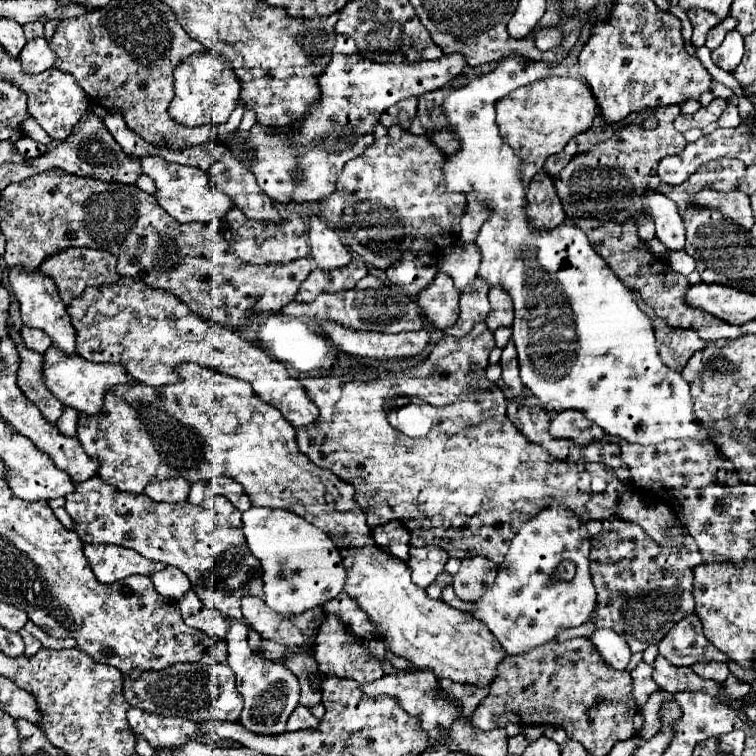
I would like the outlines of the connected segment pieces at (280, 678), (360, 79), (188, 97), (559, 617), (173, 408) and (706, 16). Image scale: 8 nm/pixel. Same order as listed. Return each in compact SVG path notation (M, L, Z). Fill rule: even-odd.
M228 618L228 666L236 674L236 688L240 696L244 698L244 710L240 714L240 722L256 734L282 734L286 732L286 720L292 714L292 710L298 706L298 696L300 696L300 686L296 674L292 674L286 666L266 660L258 654L254 654L248 648L248 632L250 626L244 624L242 620ZM270 684L280 684L280 696L274 696L270 692Z
M338 36L334 54L330 62L324 66L324 70L318 76L318 86L320 86L320 102L314 104L314 110L306 114L306 120L298 126L284 126L284 130L274 130L266 128L262 124L254 124L250 134L242 140L238 138L236 132L232 132L226 140L228 150L232 156L244 164L254 176L258 186L266 192L266 196L274 202L318 202L320 198L328 196L334 192L334 184L338 174L342 172L342 166L350 160L362 154L366 146L372 142L372 132L374 126L378 124L380 114L388 108L400 102L402 98L408 96L422 96L424 92L438 90L446 82L450 82L454 76L458 76L466 68L466 56L460 52L452 54L442 54L442 58L436 60L420 60L420 62L404 62L404 64L376 64L370 60L364 60L356 48L356 42L348 36ZM252 150L252 158L248 152Z
M198 52L188 56L174 72L174 100L168 106L172 120L184 126L202 126L202 124L224 124L234 110L240 98L240 82L230 70L230 64L216 54Z
M552 506L544 508L530 522L522 524L520 532L514 536L510 544L506 560L498 568L498 578L494 586L476 602L476 610L470 614L490 628L490 632L500 640L500 644L504 646L508 654L524 654L526 650L534 646L550 642L560 628L582 626L590 622L592 612L596 610L596 590L590 578L590 560L588 560L590 542L588 540L590 540L590 534L588 534L586 522L580 516L576 516L572 510L552 508ZM562 560L570 560L576 564L576 576L570 582L554 580L556 568Z
M182 364L178 368L182 382L180 384L166 384L166 386L114 386L110 394L106 394L106 410L102 410L102 418L84 418L80 414L78 422L78 440L84 452L98 460L98 476L114 486L120 492L142 492L150 478L168 478L168 476L182 476L190 482L198 480L212 480L216 476L228 476L244 486L250 502L254 506L268 506L268 508L282 508L290 510L298 516L318 516L318 514L356 514L362 516L358 504L354 502L354 486L332 474L330 470L322 470L306 458L296 446L294 434L288 424L274 406L262 402L250 384L218 370L202 368L198 364Z
M690 10L688 18L694 26L694 36L692 36L694 46L702 46L706 42L706 36L708 36L710 28L720 24L720 18L714 18L714 14L710 14L706 10Z

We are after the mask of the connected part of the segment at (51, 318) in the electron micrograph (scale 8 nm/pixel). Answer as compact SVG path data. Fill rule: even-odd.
M12 268L10 270L10 284L12 290L20 302L20 316L22 316L22 324L28 328L40 328L44 330L50 338L52 344L64 354L64 356L76 356L76 332L74 326L70 322L70 316L66 312L64 302L58 296L58 290L54 286L54 282L50 278L46 278L44 274L40 274L40 270L36 272L24 272L20 268Z

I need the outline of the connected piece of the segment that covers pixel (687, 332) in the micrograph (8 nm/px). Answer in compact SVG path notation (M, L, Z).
M669 328L664 334L656 332L660 358L666 366L682 372L688 358L706 346L706 342L698 336L694 329Z

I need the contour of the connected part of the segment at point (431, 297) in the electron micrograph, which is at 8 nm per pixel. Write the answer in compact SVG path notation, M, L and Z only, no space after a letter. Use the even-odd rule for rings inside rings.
M438 272L434 282L418 294L418 306L422 308L424 322L430 324L432 330L442 332L458 320L460 308L458 308L458 290L454 290L454 284L446 274Z

